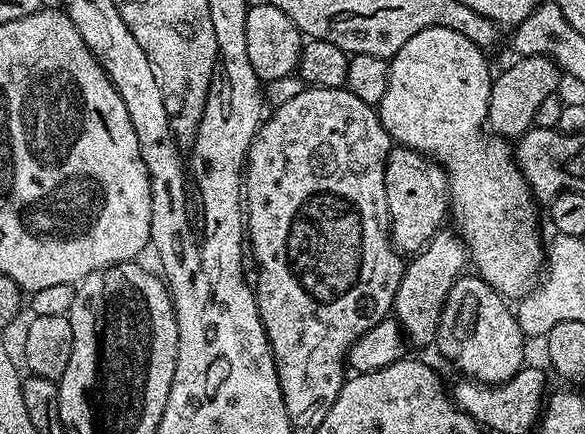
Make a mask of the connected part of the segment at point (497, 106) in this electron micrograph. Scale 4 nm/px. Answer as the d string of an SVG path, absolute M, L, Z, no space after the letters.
M517 56L515 60L509 69L495 74L488 104L487 128L505 139L519 139L533 128L538 107L557 92L562 78L560 66L548 57Z

